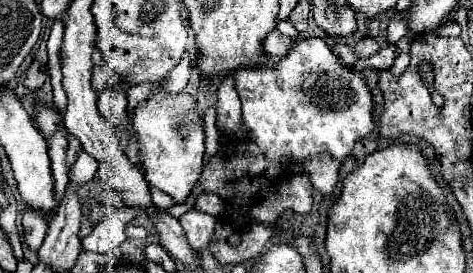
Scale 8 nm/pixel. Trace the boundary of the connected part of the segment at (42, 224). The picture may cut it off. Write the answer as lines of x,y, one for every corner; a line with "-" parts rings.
27,207
23,211
23,227
25,227
25,241
31,249
39,249
47,231
49,231
49,221
45,217
45,213

